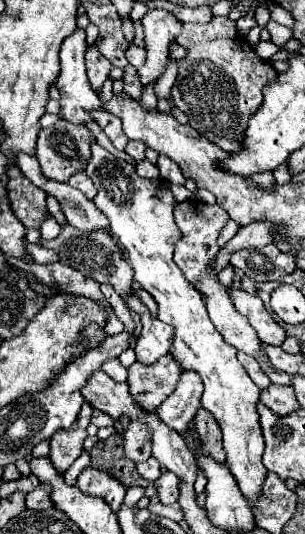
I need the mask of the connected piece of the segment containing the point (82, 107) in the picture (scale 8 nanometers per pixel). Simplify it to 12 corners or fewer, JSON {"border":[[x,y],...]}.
{"border":[[85,31],[63,41],[61,117],[71,123],[91,121],[101,107],[85,75]]}

